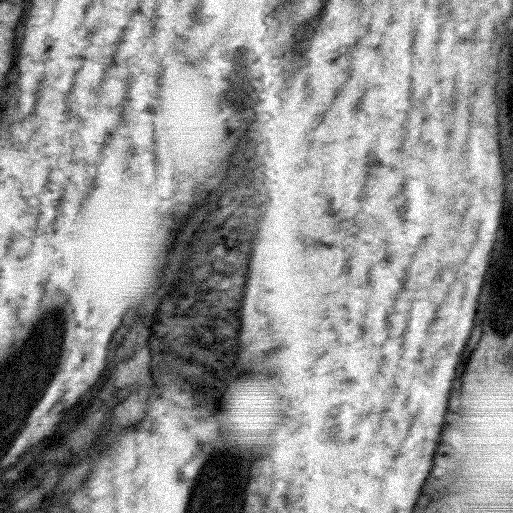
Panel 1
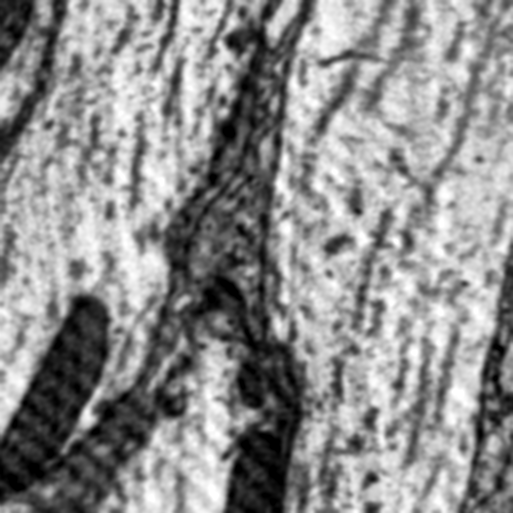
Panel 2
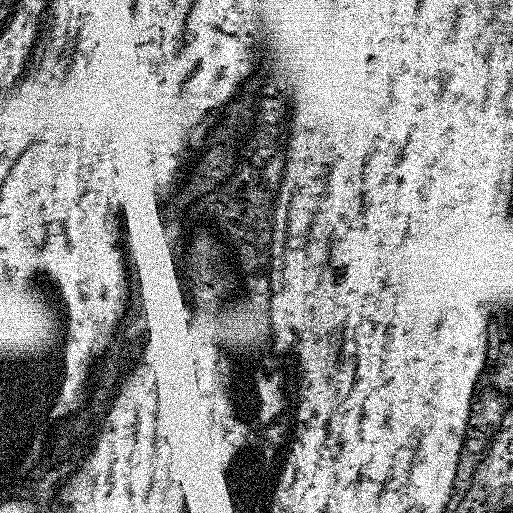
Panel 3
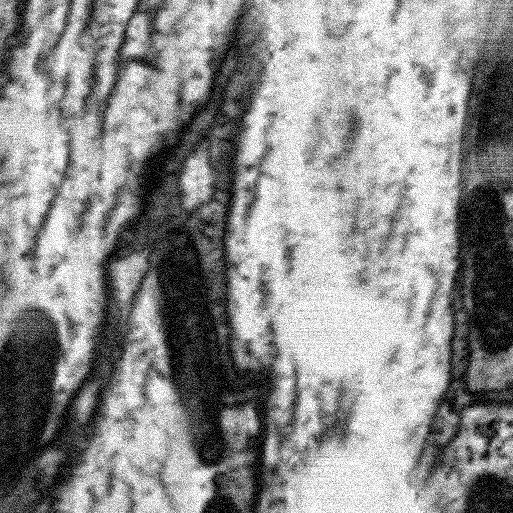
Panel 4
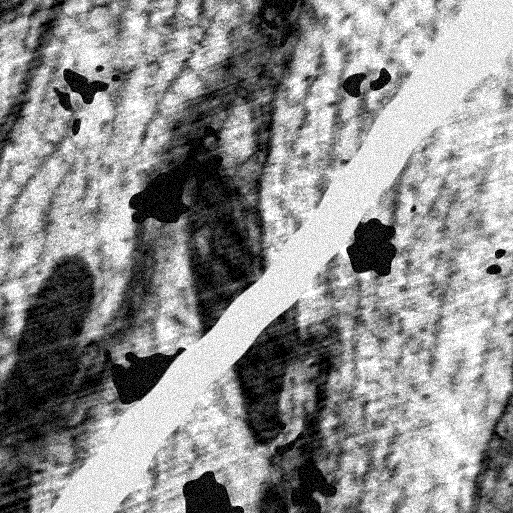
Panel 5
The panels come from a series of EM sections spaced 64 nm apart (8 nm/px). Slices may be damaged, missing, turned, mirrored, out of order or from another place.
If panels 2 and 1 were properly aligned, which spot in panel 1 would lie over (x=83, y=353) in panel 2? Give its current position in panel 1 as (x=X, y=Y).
(x=45, y=345)

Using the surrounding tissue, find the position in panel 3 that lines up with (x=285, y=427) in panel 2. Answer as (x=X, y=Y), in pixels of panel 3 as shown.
(x=276, y=444)

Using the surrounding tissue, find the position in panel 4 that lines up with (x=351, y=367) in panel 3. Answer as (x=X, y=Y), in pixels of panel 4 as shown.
(x=321, y=398)

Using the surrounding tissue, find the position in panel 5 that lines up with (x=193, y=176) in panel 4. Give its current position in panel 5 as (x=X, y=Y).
(x=235, y=136)

